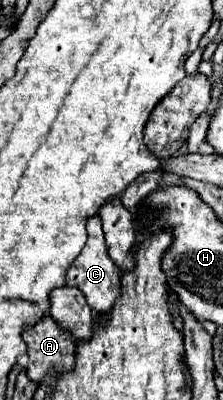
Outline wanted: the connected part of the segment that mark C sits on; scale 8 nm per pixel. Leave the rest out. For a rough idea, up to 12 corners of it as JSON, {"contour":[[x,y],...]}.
{"contour":[[100,217],[66,273],[96,313],[120,295],[120,269],[106,251]]}

